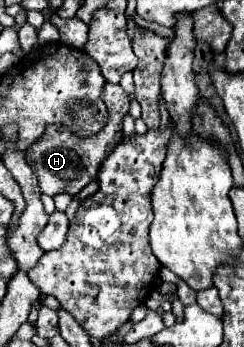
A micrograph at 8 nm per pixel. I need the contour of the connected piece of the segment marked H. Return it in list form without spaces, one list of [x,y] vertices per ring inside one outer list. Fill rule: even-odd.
[[[106,83],[104,85],[104,101],[108,105],[110,119],[98,135],[88,137],[88,139],[80,139],[80,137],[74,137],[72,133],[68,133],[62,127],[48,127],[42,141],[28,147],[28,151],[26,151],[28,153],[28,163],[34,167],[34,173],[38,177],[42,193],[46,193],[46,195],[56,195],[56,193],[76,195],[90,181],[94,181],[94,177],[98,175],[102,159],[108,157],[108,151],[112,147],[116,147],[116,143],[120,143],[120,139],[122,139],[122,119],[130,111],[130,95],[120,85]]]

